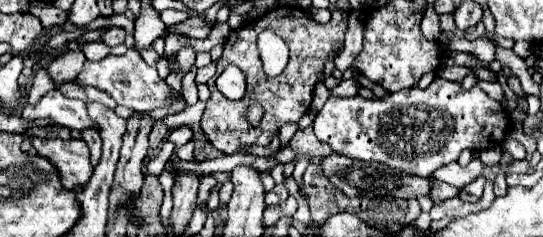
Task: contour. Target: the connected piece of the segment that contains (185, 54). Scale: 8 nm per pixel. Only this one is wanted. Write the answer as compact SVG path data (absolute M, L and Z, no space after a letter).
M184 46L184 48L178 52L176 60L178 60L180 68L182 68L182 74L184 74L190 66L194 66L194 58L196 58L196 50L194 50L192 46Z

